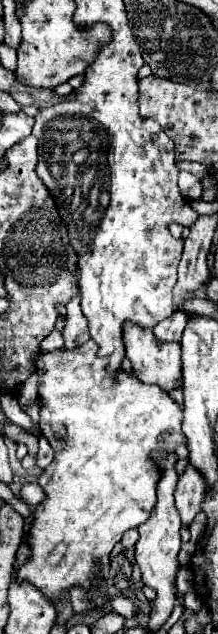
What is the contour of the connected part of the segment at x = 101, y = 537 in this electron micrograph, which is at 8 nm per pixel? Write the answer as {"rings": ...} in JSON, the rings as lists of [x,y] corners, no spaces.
{"rings":[[[90,340],[74,350],[40,350],[38,360],[34,362],[38,372],[38,394],[42,398],[38,426],[54,450],[54,462],[38,478],[46,498],[34,510],[34,518],[26,534],[26,542],[30,542],[30,558],[18,570],[16,580],[26,580],[28,584],[42,590],[50,602],[58,602],[74,586],[86,588],[89,593],[94,573],[100,574],[106,595],[90,598],[90,610],[86,614],[102,612],[102,608],[110,602],[114,612],[124,618],[132,618],[140,614],[140,608],[126,596],[108,594],[110,552],[126,530],[136,528],[150,518],[150,512],[156,504],[158,468],[148,458],[150,450],[168,450],[170,446],[184,444],[186,436],[182,434],[182,408],[176,406],[168,392],[160,390],[158,386],[142,384],[134,374],[126,374],[122,370],[118,380],[108,378],[108,358],[100,358],[96,352],[98,346],[94,340]]]}

